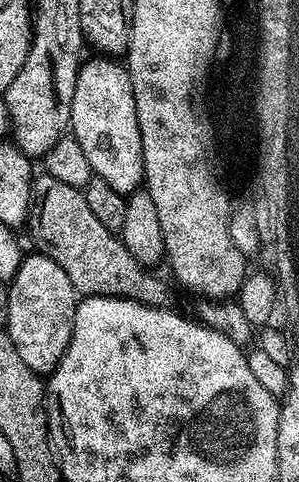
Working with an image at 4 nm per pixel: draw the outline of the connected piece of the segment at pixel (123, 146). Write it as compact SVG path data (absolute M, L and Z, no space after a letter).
M113 57L86 58L77 71L75 97L71 105L71 134L79 141L94 176L123 196L130 196L142 186L145 178L143 141L135 113L131 77Z

